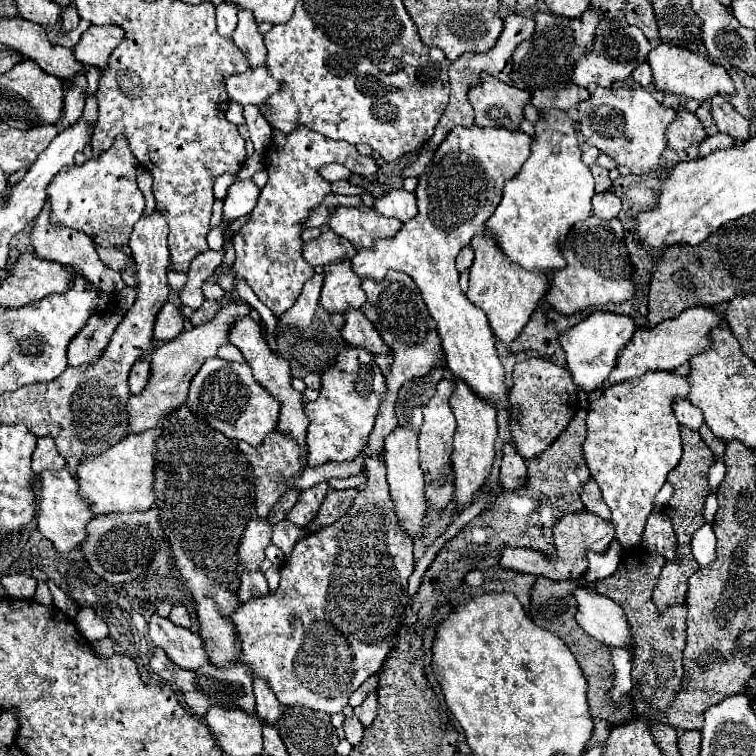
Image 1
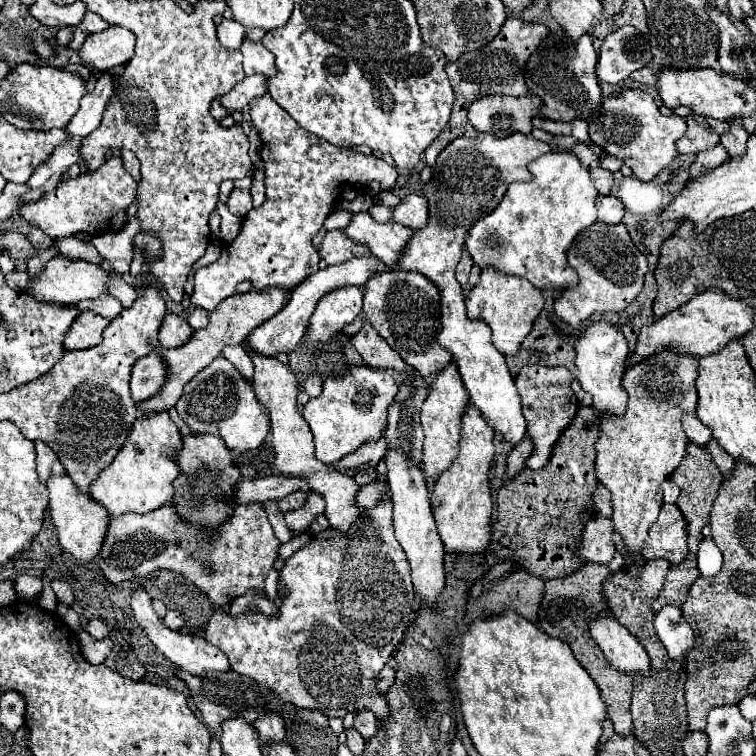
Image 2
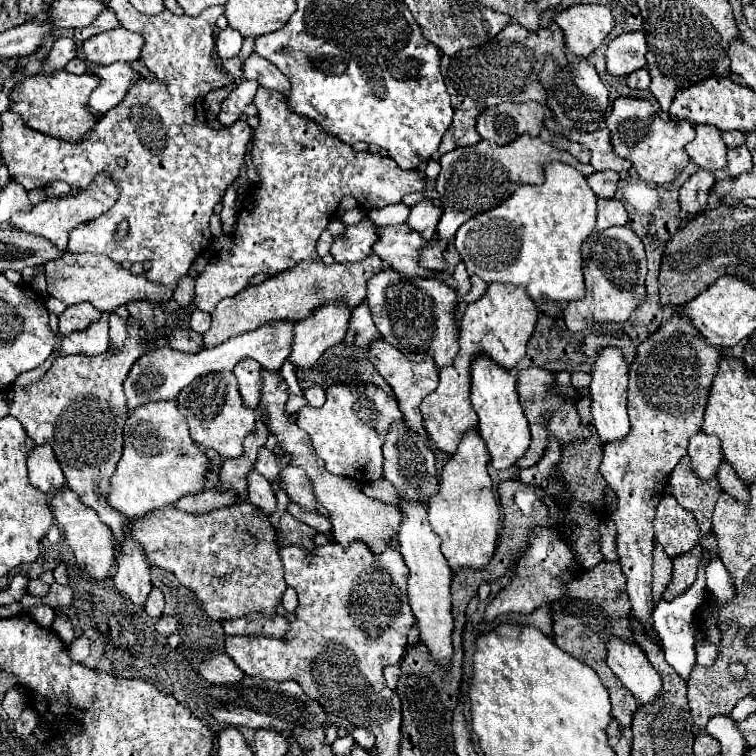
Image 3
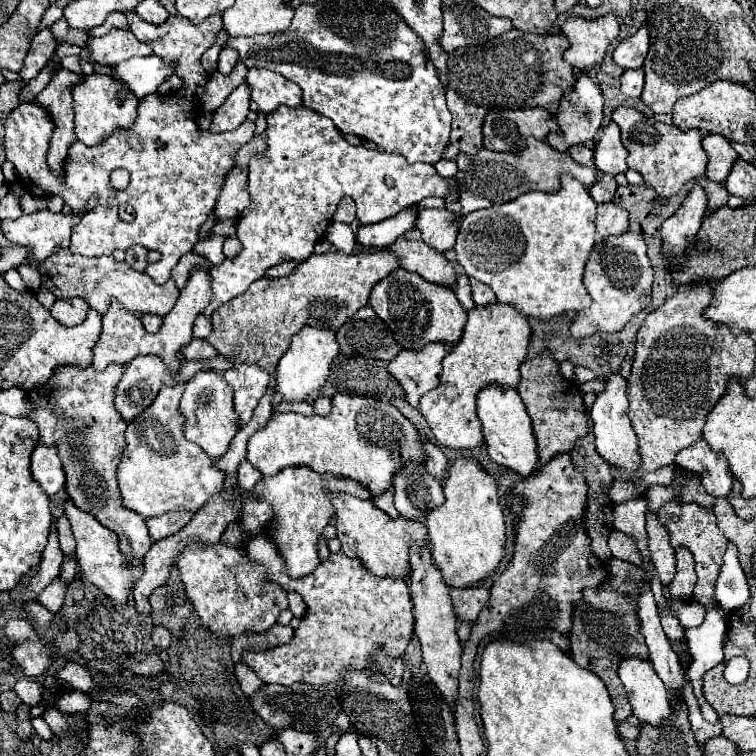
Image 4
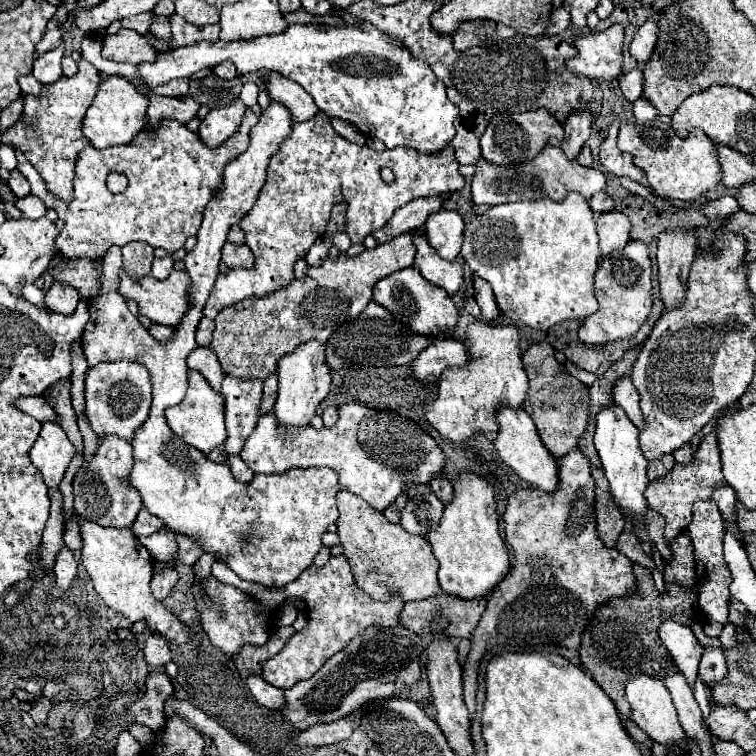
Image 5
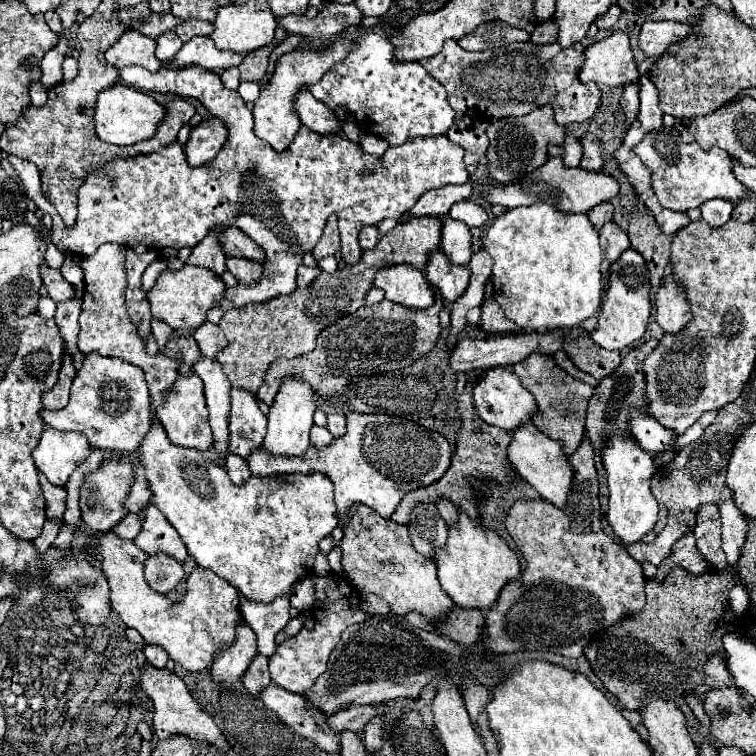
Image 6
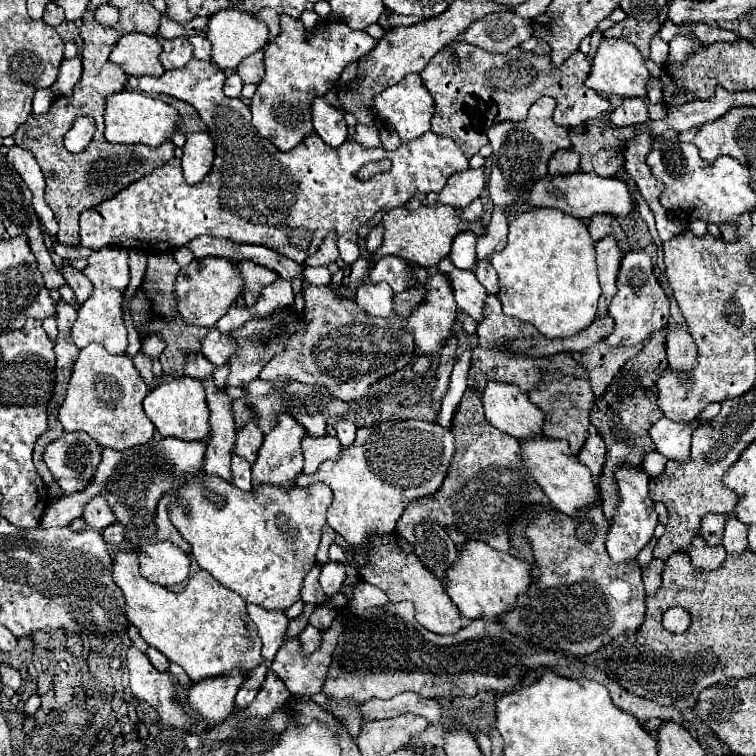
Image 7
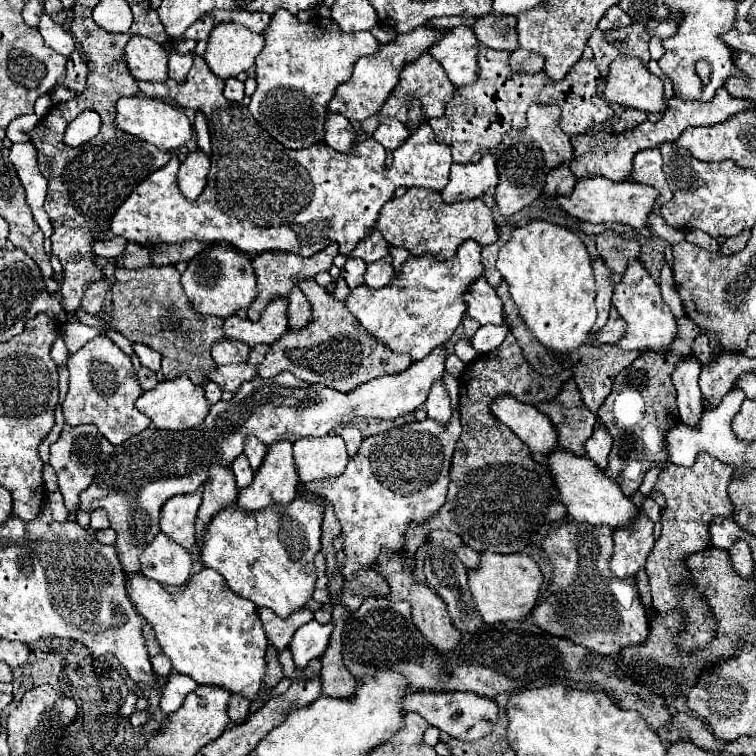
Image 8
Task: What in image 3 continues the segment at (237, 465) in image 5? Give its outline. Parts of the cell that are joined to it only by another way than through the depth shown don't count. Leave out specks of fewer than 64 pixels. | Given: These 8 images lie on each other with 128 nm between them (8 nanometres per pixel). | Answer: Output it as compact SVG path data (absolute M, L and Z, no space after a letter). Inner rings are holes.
M256 470L248 474L248 498L254 506L262 508L266 514L276 512L276 496L274 496L272 484Z

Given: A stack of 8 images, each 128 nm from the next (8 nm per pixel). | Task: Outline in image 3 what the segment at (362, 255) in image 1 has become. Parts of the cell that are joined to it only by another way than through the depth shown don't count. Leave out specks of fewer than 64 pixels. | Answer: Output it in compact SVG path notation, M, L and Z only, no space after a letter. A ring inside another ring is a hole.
M520 136L516 138L516 142L510 142L508 146L500 146L488 140L480 140L474 146L464 146L464 148L456 148L452 152L446 152L440 158L440 174L436 178L436 192L440 194L440 202L442 202L442 216L436 228L436 238L428 242L426 248L420 250L420 266L436 272L436 274L444 274L446 272L446 262L444 262L444 252L450 244L450 240L456 236L456 230L470 220L476 214L482 214L486 210L492 210L496 206L500 206L518 184L542 184L544 182L544 162L550 160L560 160L566 164L576 166L584 176L590 176L595 172L594 166L584 166L580 162L576 162L576 158L572 158L572 154L568 154L566 150L558 150L552 144L542 142L538 136L530 138L530 136ZM276 320L272 324L264 324L258 330L246 332L244 336L236 336L236 338L224 342L222 346L214 346L214 348L202 350L198 354L184 354L184 352L172 350L170 346L158 346L156 350L140 356L134 362L130 374L124 382L128 408L134 410L134 408L144 406L154 400L176 400L180 390L184 386L188 386L194 378L198 378L206 372L212 372L212 370L232 370L236 366L236 362L242 358L254 358L256 362L260 362L262 368L266 368L270 372L280 370L280 366L292 352L292 330L294 330L294 322ZM478 354L470 368L470 378L472 378L472 406L478 414L478 430L480 436L484 438L490 454L492 454L492 468L504 470L516 464L516 460L528 450L530 444L530 430L528 430L528 420L522 412L518 392L516 392L516 380L514 376L498 366L492 358L486 354Z

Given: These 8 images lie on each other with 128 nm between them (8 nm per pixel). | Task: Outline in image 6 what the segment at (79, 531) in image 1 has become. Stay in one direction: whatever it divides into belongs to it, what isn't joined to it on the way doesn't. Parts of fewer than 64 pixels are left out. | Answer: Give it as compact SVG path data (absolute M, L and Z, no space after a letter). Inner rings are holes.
M102 532L96 534L96 544L90 552L94 552L100 562L100 570L110 584L110 604L120 614L124 624L136 628L146 644L164 646L168 656L182 668L192 672L208 668L214 662L216 652L234 640L234 628L240 620L240 600L236 588L214 572L196 566L188 578L184 602L174 604L164 594L148 588L144 578L144 562L148 554L144 554L132 540L122 540L112 532Z

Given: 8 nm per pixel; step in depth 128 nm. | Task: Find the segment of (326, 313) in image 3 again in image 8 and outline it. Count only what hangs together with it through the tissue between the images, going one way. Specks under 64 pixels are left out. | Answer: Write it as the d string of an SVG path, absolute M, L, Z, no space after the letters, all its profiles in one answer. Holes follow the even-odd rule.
M280 440L268 446L266 456L262 466L256 470L254 474L254 482L248 488L242 488L238 494L238 506L244 510L264 510L272 504L290 504L294 500L294 496L298 494L298 474L296 474L296 464L292 458L292 442L288 440Z

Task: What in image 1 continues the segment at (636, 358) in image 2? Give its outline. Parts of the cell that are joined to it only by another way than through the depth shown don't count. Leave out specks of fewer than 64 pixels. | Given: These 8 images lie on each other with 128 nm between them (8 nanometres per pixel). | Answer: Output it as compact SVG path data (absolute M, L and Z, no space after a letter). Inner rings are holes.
M694 306L684 310L678 318L672 320L664 320L654 328L640 328L634 332L632 340L628 342L628 346L624 346L624 350L620 352L620 358L616 360L616 370L612 370L612 374L608 376L608 382L598 390L606 390L608 386L632 380L632 378L640 378L646 372L654 372L654 370L674 370L680 364L688 362L694 354L702 352L708 344L708 332L720 324L720 318L716 312L712 312L712 308L706 306Z

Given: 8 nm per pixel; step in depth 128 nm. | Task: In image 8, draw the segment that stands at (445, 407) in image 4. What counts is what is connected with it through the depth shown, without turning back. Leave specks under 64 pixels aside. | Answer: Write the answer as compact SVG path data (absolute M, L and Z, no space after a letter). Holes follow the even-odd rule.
M504 394L490 404L490 412L498 422L512 428L534 456L548 456L558 448L558 436L552 422L534 406Z

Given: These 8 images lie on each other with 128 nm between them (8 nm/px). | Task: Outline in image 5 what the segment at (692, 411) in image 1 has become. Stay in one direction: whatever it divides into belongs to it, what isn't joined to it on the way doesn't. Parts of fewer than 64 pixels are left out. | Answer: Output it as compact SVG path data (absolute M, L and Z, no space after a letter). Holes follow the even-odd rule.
M686 444L686 446L678 448L676 452L672 452L672 456L676 458L678 464L690 464L694 460L694 454L696 454L696 446L690 446L690 444ZM726 482L716 486L714 494L712 494L712 500L718 504L722 516L726 520L736 520L736 514L734 514L734 504L736 504L736 494L732 490L732 486L728 486Z

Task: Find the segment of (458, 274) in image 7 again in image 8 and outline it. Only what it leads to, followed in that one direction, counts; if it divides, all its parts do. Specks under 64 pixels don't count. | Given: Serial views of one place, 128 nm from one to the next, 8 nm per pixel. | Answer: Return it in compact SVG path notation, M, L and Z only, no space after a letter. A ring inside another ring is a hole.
M482 276L476 282L472 282L468 292L464 292L464 302L466 302L466 314L478 320L482 326L504 324L502 302L496 296L496 290Z

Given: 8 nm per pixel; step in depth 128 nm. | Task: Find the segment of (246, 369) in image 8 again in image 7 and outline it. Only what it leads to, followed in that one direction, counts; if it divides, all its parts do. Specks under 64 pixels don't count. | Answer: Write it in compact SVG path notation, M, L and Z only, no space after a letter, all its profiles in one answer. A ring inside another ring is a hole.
M186 354L188 362L184 364L184 376L190 378L198 378L198 380L206 380L208 376L212 376L214 366L202 356L202 354Z

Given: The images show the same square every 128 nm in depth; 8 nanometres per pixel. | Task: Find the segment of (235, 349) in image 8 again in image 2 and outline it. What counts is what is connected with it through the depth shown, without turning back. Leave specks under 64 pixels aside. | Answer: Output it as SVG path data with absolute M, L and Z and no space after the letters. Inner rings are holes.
M194 308L194 312L188 316L188 324L194 330L200 330L208 325L209 314L202 308Z

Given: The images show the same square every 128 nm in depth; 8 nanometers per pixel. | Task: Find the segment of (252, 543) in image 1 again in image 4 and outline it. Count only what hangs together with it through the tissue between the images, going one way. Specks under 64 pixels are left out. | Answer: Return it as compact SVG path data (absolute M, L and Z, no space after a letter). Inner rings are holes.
M218 540L212 546L188 542L174 562L198 616L220 636L264 632L276 624L278 614L288 608L286 590L268 578L264 566L256 566L246 560L244 546L228 546Z

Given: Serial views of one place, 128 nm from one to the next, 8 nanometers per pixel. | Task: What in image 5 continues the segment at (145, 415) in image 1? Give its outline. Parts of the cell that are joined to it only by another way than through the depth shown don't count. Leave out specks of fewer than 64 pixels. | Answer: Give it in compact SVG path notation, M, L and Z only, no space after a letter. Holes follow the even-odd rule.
M420 232L400 234L392 242L364 250L358 256L326 256L318 268L308 266L306 276L302 280L292 280L284 290L276 290L264 298L248 298L224 308L214 320L216 330L210 344L222 370L244 380L266 380L272 372L276 372L278 360L300 346L300 342L326 342L342 322L358 316L366 308L372 300L376 280L382 280L400 268L412 266L416 252L412 246L414 234Z

